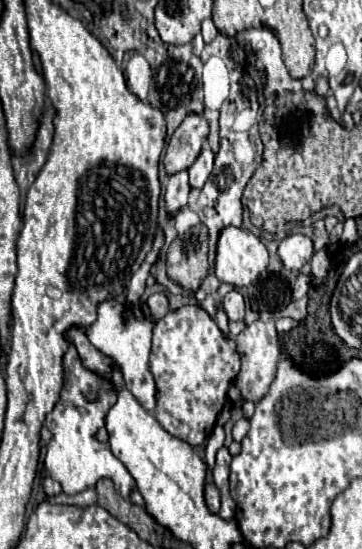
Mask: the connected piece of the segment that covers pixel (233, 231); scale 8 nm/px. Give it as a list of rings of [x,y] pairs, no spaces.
[[[225,227],[221,231],[215,259],[219,281],[247,287],[267,269],[267,263],[267,249],[251,231],[241,227]]]

